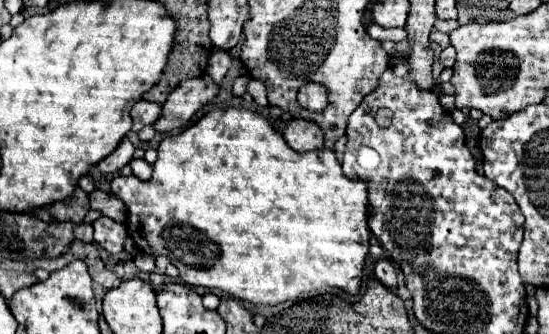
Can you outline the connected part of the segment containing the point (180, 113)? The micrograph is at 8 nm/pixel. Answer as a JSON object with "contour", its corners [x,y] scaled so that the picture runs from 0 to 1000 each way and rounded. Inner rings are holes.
{"contour":[[[381,222],[333,240],[297,311],[293,353],[279,371],[286,395],[315,395],[330,389],[348,347],[377,305],[384,305],[399,275],[399,251],[388,246]]]}

